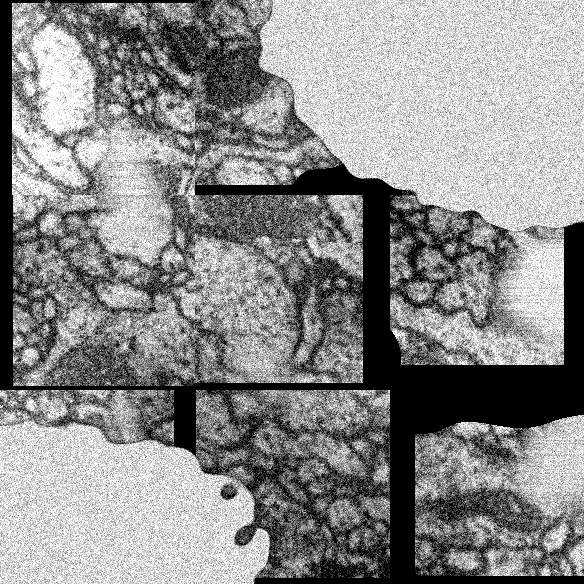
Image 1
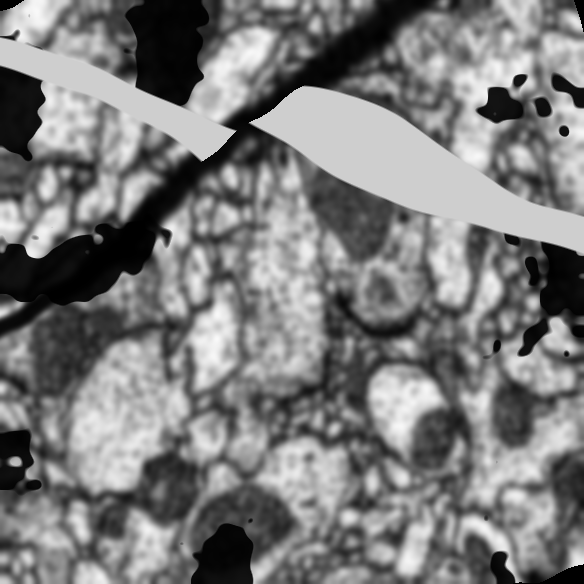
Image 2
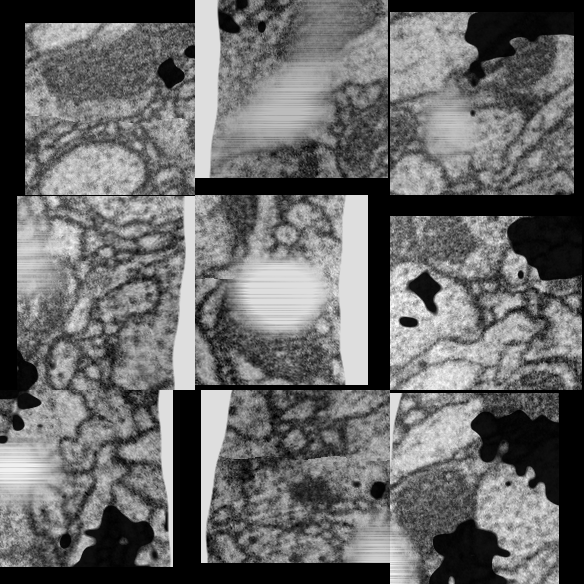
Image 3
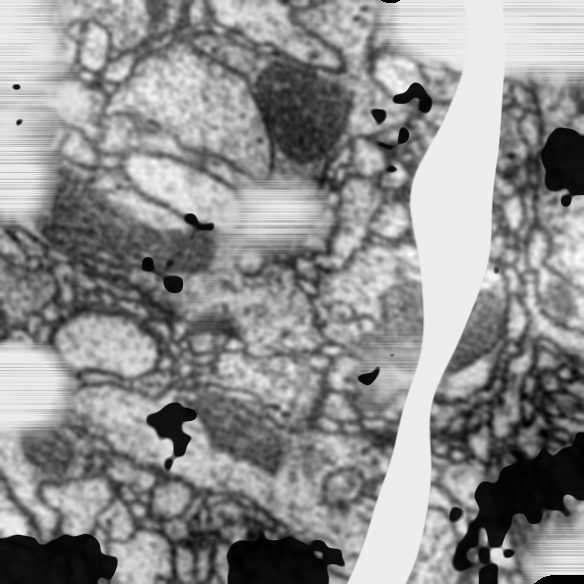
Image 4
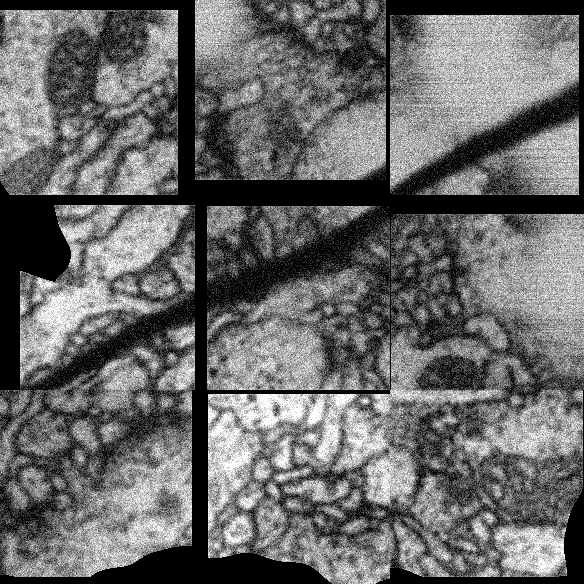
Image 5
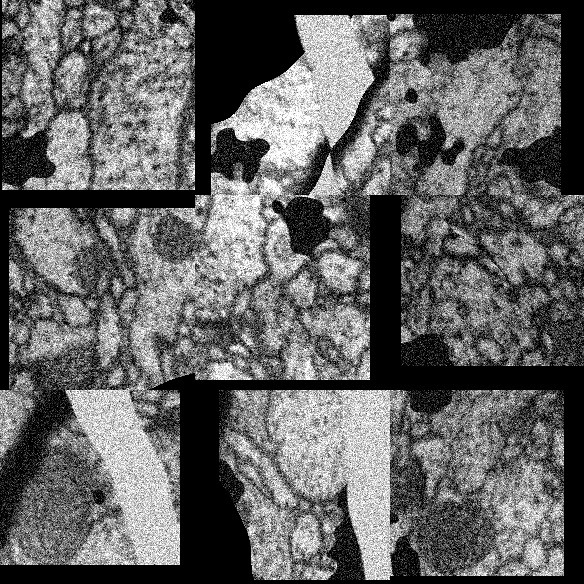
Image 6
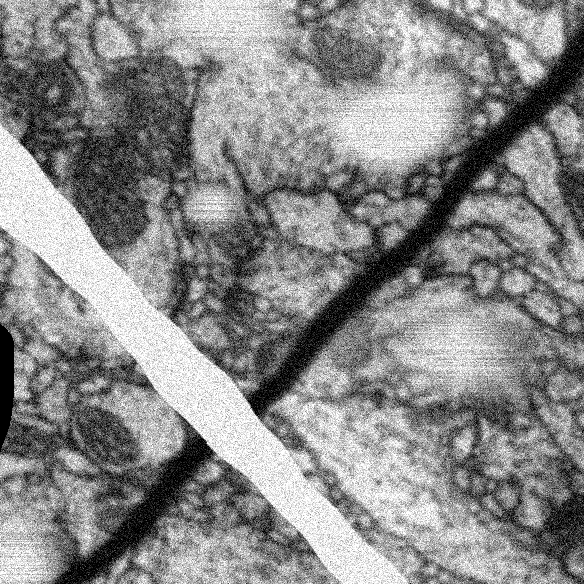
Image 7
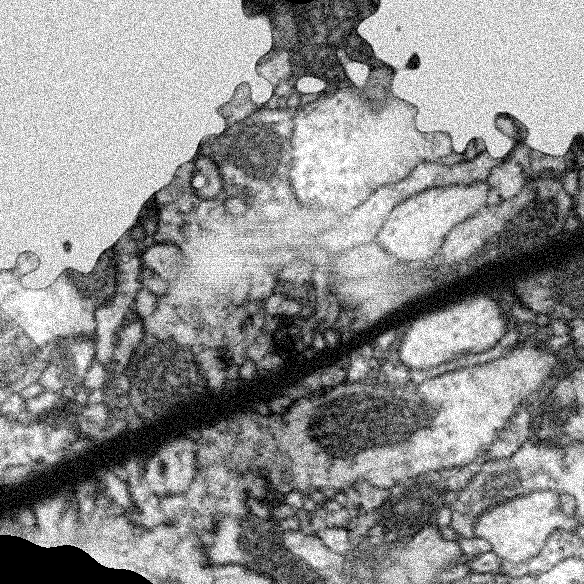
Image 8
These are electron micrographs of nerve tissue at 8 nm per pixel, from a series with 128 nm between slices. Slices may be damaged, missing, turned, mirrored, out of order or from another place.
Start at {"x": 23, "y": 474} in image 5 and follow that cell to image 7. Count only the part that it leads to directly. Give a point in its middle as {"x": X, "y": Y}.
{"x": 507, "y": 495}

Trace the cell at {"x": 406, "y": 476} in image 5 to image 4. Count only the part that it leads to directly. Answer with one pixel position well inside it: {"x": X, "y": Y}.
{"x": 80, "y": 501}

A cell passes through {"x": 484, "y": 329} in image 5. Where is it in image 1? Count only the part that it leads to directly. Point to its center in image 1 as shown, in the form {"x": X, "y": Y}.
{"x": 88, "y": 152}

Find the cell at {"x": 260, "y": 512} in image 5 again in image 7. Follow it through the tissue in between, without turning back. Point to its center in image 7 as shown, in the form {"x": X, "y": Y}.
{"x": 251, "y": 506}

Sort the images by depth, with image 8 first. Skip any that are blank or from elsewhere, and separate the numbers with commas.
8, 3, 4, 1, 6, 2, 7, 5

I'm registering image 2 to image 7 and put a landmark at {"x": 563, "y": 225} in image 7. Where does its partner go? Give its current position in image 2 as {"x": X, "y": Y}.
{"x": 220, "y": 78}

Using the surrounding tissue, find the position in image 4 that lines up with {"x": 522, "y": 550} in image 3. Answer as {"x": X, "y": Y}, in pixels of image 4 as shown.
{"x": 228, "y": 155}

